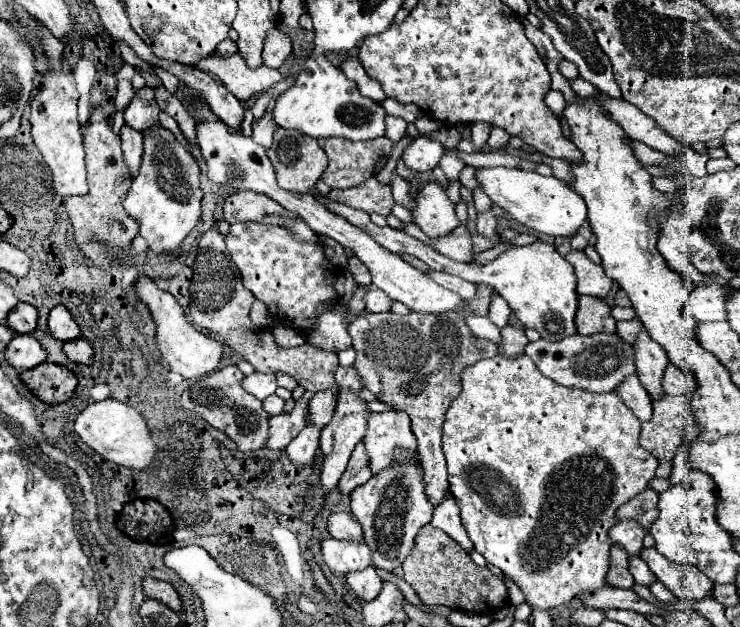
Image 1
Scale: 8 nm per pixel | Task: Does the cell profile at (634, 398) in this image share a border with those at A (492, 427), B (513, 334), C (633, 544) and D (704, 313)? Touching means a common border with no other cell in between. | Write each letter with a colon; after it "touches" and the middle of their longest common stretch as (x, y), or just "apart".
A: touches (626, 406)
B: apart
C: apart
D: apart

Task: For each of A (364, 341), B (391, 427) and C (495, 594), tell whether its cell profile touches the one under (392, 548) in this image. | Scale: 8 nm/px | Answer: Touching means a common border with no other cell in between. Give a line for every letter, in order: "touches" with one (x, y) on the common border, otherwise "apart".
A: touches (423, 482)
B: touches (394, 458)
C: touches (414, 544)

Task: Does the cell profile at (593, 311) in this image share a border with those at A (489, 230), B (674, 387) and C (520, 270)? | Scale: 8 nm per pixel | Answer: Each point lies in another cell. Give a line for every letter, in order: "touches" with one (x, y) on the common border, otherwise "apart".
A: apart
B: apart
C: touches (574, 315)

